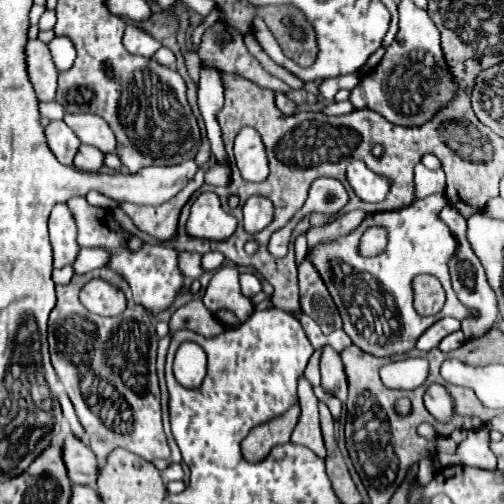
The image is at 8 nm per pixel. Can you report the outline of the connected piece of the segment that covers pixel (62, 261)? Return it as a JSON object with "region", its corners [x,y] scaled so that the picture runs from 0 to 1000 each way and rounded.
{"region":[[[115,405],[95,440],[95,464],[99,484],[107,492],[107,532],[123,532],[131,524],[143,524],[159,500],[155,476],[151,476],[151,437],[135,413],[135,405]]]}

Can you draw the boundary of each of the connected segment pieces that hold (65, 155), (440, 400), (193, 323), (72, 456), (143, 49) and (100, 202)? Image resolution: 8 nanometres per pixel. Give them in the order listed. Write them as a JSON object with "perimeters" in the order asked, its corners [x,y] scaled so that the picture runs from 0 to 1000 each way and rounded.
{"perimeters":[[[[123,238],[119,242],[99,242],[91,250],[91,274],[95,274],[99,298],[119,317],[119,325],[139,329],[151,302],[155,302],[159,274]]],[[[873,766],[849,770],[849,778],[841,786],[841,802],[865,833],[889,833],[897,825],[897,790]]],[[[397,591],[357,607],[341,623],[337,659],[345,659],[345,651],[377,651],[385,659],[401,659],[405,667],[433,667],[448,655],[444,643],[437,643],[437,635],[429,635],[425,623],[405,607],[405,599],[397,599]]],[[[151,865],[127,869],[127,917],[135,921],[135,944],[147,960],[190,964],[198,929],[187,897]]],[[[266,48],[250,54],[242,83],[250,99],[260,107],[280,109],[292,115],[302,115],[306,103],[321,91],[310,75],[302,75],[294,63],[278,60]]],[[[181,379],[171,387],[171,397],[187,407],[187,409],[198,409],[204,413],[218,413],[226,415],[236,409],[234,401],[198,385],[192,379]]]]}

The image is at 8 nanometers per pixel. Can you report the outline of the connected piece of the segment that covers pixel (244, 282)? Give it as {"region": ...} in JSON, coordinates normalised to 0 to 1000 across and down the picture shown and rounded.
{"region":[[[504,540],[476,544],[476,567],[480,567],[484,587],[492,587],[492,591],[500,591],[500,587],[520,579],[520,560],[516,560],[512,544],[504,544]]]}

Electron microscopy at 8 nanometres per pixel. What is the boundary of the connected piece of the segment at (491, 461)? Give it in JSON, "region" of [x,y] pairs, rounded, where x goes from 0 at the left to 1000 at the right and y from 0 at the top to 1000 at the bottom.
{"region":[[[968,849],[929,857],[929,869],[909,881],[901,901],[871,899],[867,911],[879,927],[921,923],[984,933],[984,905],[972,893]]]}

